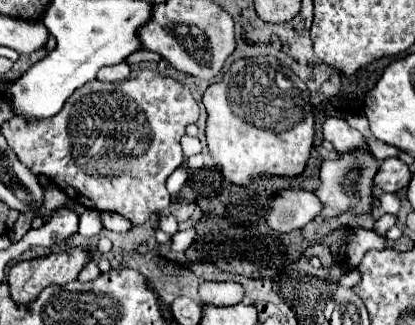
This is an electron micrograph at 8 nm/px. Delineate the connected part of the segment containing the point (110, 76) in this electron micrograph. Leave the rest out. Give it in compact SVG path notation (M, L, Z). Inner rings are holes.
M118 63L118 65L110 65L110 67L102 67L98 71L98 79L100 81L122 81L128 75L130 75L128 63Z

